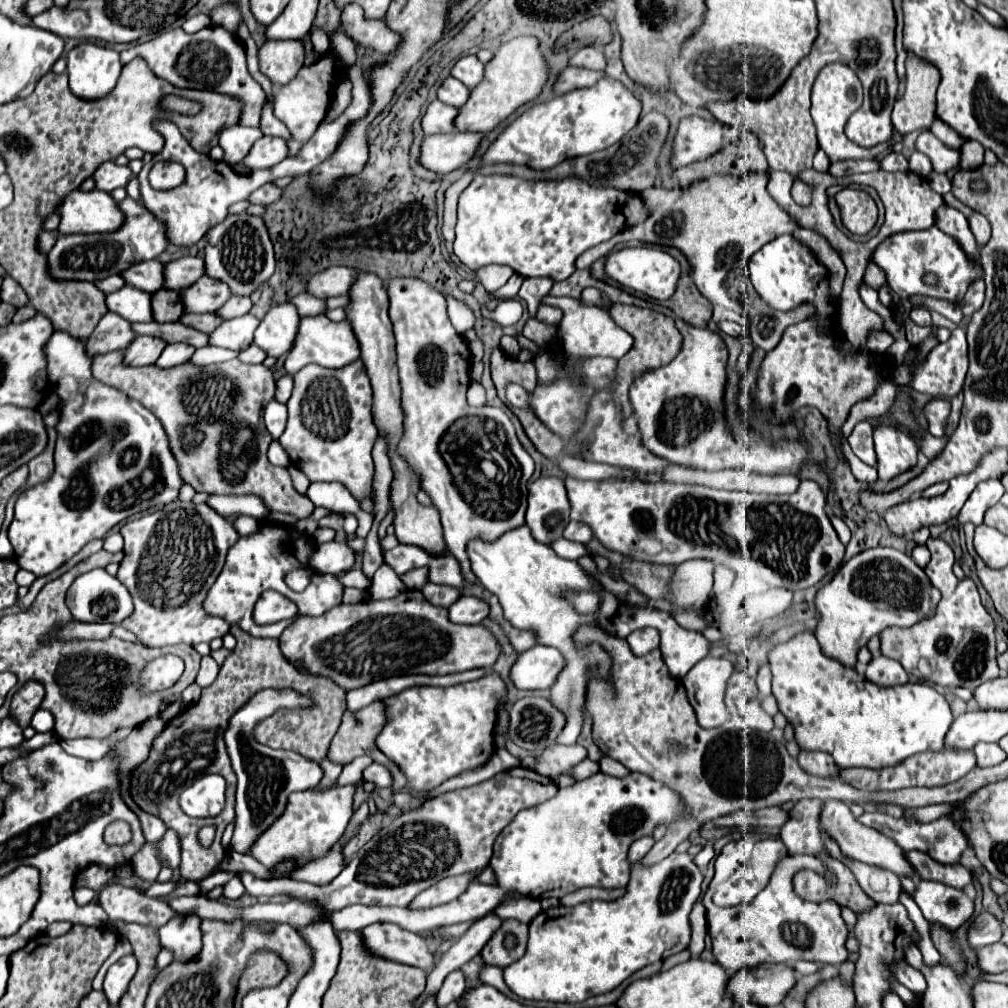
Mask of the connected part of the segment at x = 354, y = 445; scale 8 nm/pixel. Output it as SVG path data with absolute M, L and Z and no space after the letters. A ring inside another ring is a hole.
M355 360L343 368L309 364L293 378L295 386L287 402L289 420L279 438L291 464L311 482L339 482L353 498L369 498L375 470L371 450L377 438L377 426L371 416L373 394L363 362Z

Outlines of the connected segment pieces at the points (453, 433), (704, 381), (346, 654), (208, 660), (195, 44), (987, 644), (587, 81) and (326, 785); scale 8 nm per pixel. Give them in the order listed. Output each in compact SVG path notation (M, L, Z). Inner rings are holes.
M391 280L387 286L387 294L389 318L393 322L393 332L397 340L397 370L403 410L403 436L397 444L397 454L415 472L415 476L419 478L419 488L429 494L433 506L437 508L445 532L445 544L449 552L457 558L465 584L477 584L477 576L471 572L467 544L471 540L495 542L505 532L525 524L527 486L535 464L533 458L523 450L509 416L501 408L471 408L467 404L467 370L471 364L469 348L463 336L457 334L451 326L443 294L423 280Z
M675 318L675 326L683 336L677 358L667 366L643 372L629 388L629 400L633 404L643 446L671 464L699 470L747 468L759 474L795 472L807 458L803 442L779 442L769 446L767 440L755 434L751 436L749 446L745 446L727 432L723 420L727 350L719 334L709 328L693 328L681 318Z
M405 590L391 600L361 600L357 604L337 604L319 618L297 618L279 638L281 652L289 664L297 670L305 670L311 676L333 680L343 690L367 686L377 680L403 674L453 674L473 668L491 668L499 656L499 644L491 632L483 626L453 624L447 618L447 608L429 604L419 590Z
M203 656L203 660L201 660L201 670L199 670L195 682L197 682L201 688L205 688L205 686L209 686L209 684L217 678L217 672L219 672L217 662L215 662L211 656Z
M207 26L195 34L187 34L181 28L159 34L147 42L131 44L127 50L119 54L121 64L129 64L133 58L141 56L149 70L167 80L177 88L195 88L195 90L211 90L225 96L231 96L241 102L239 124L243 126L259 126L261 104L265 102L263 88L249 76L245 50L237 38L233 38L221 26Z
M929 538L927 548L931 552L931 562L925 566L925 574L929 576L931 584L941 592L941 602L937 606L935 616L921 620L921 624L915 624L913 628L887 628L885 632L879 634L881 640L881 652L883 656L897 660L905 672L913 674L919 680L927 680L927 682L935 682L941 686L949 686L949 688L969 688L975 690L979 684L993 680L999 676L999 666L997 666L997 650L995 650L995 622L989 616L989 612L985 610L985 606L981 604L977 586L971 578L965 580L957 580L957 576L953 574L953 550L947 542L943 542L941 538Z
M567 66L557 82L553 84L553 92L555 94L565 94L569 90L575 90L575 88L587 88L587 86L593 86L601 76L605 76L605 72L595 72L595 70L587 70L587 68L573 68L573 66Z
M326 757L320 766L324 772L321 784L309 790L293 792L287 800L285 812L249 848L247 854L259 860L263 866L271 868L273 864L277 864L277 860L285 860L289 856L305 856L313 860L323 858L345 832L347 822L353 816L353 794L357 784L335 786L343 765L336 764Z

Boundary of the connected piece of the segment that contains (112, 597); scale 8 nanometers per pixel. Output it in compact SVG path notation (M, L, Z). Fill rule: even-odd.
M95 568L95 570L79 576L67 592L67 604L69 604L73 618L81 620L81 622L119 624L121 620L125 620L125 616L129 616L129 612L133 612L133 602L131 602L129 592L125 590L125 586L115 576L109 576L103 568Z

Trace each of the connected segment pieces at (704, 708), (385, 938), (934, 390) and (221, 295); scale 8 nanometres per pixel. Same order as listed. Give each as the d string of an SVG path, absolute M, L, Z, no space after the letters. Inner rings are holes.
M707 656L685 674L683 686L701 728L719 728L727 722L729 712L723 696L733 670L735 668L729 660Z
M375 922L363 928L363 940L369 952L375 956L385 956L387 960L397 960L401 964L417 966L427 972L433 970L435 958L431 954L429 942L409 930L399 928L391 922Z
M955 328L951 338L933 352L915 372L911 388L931 398L953 398L961 392L967 374L967 339L964 328Z
M201 276L195 284L181 288L179 292L183 308L187 314L205 314L205 312L215 312L225 304L229 298L229 288L221 284L219 280L213 280L209 276Z

